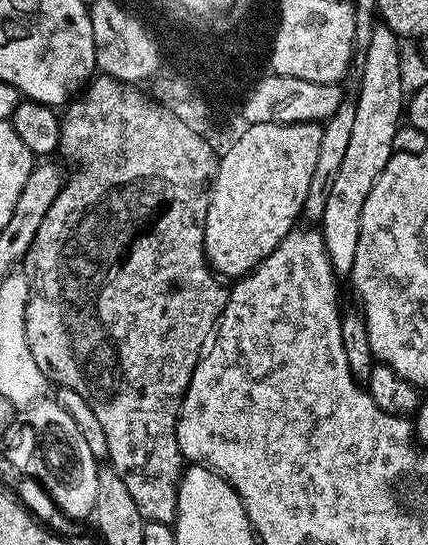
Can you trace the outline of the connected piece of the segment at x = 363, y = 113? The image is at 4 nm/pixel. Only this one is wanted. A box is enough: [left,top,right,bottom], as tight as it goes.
[319,23,406,278]

